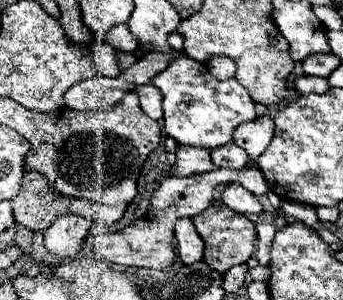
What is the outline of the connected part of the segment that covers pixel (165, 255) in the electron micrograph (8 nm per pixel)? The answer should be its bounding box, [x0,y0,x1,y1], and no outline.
[95,169,267,271]

